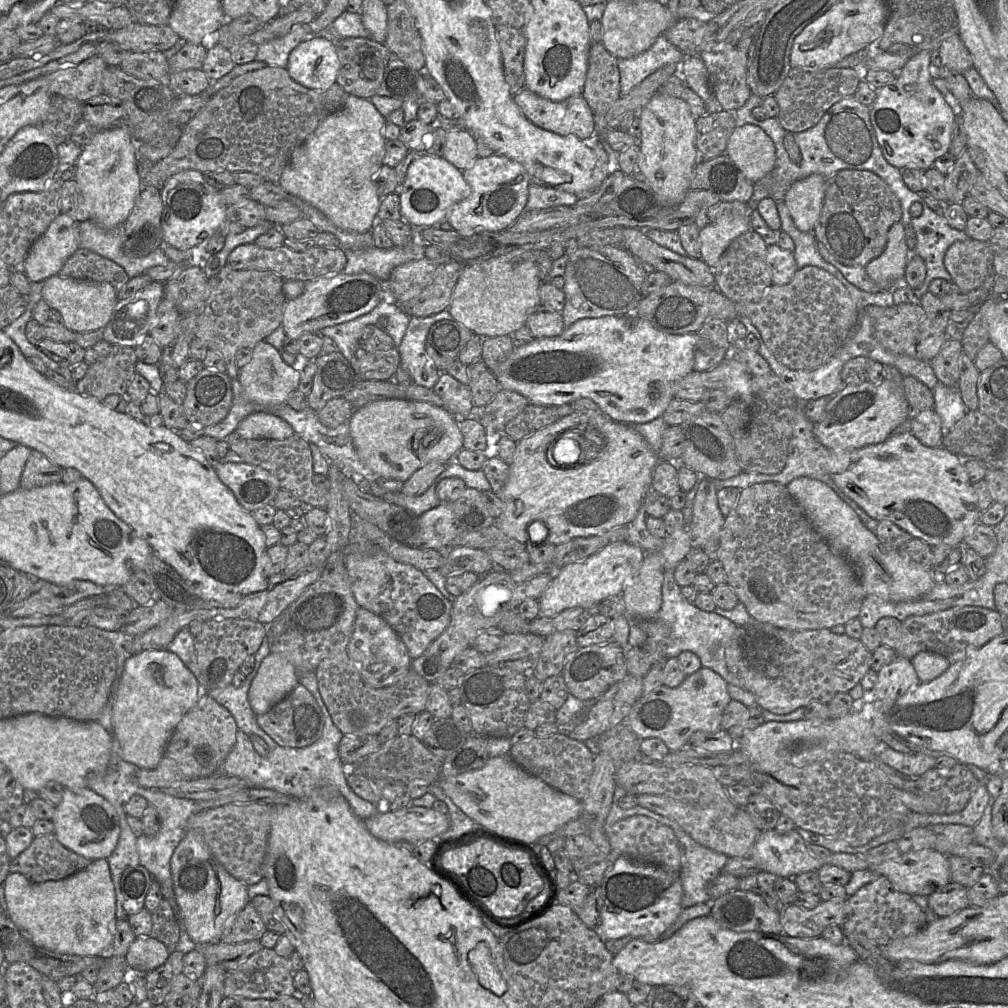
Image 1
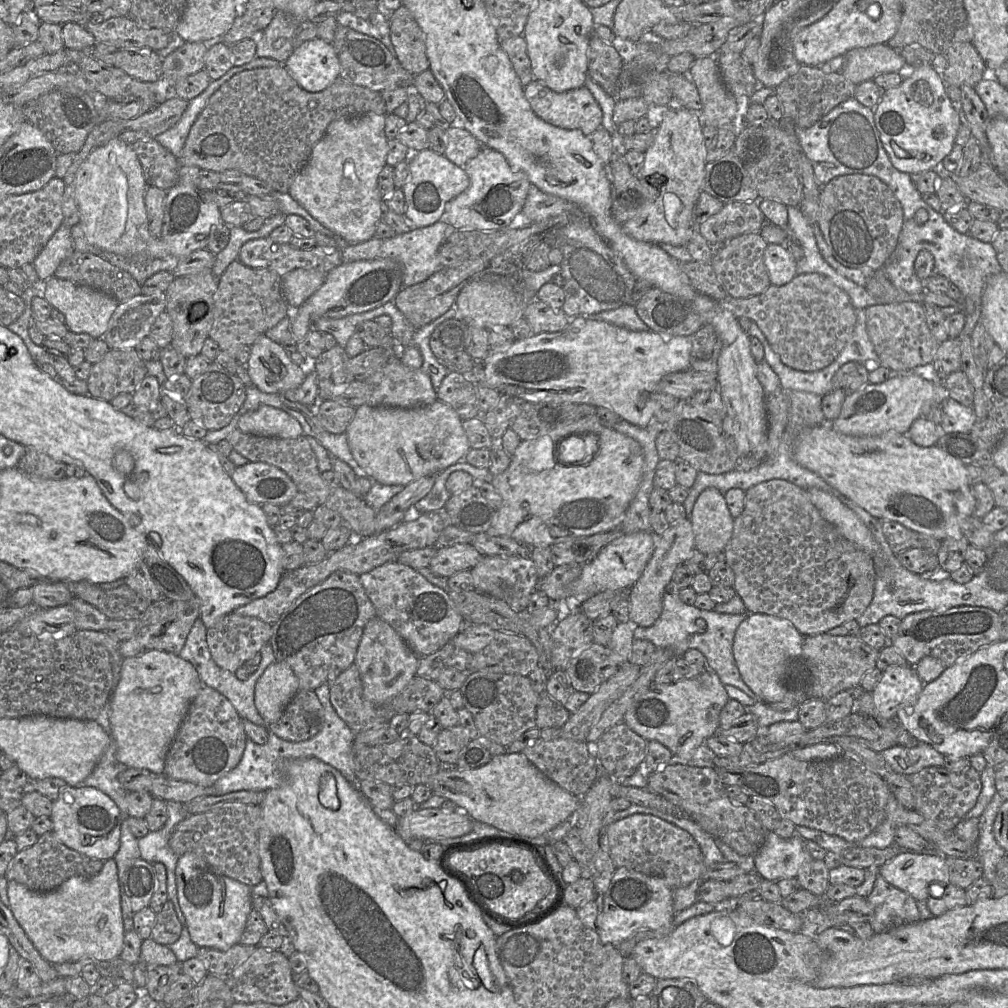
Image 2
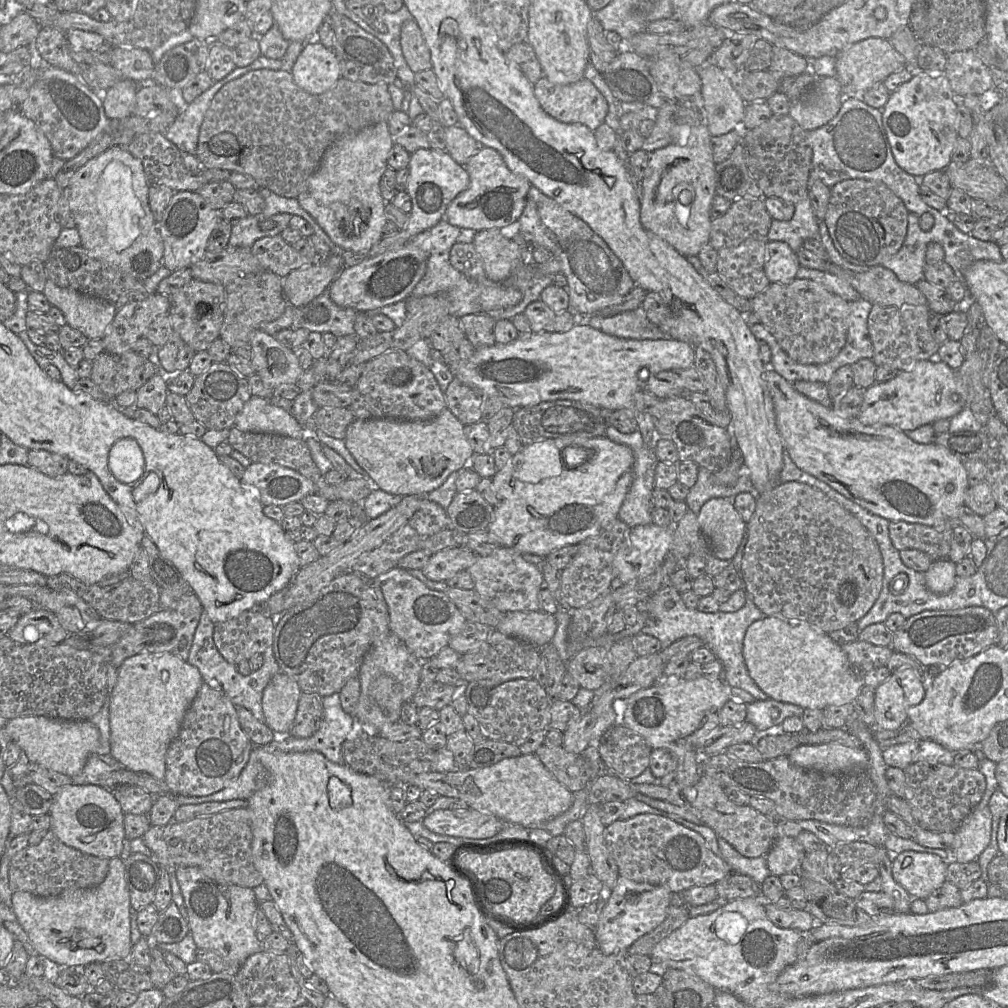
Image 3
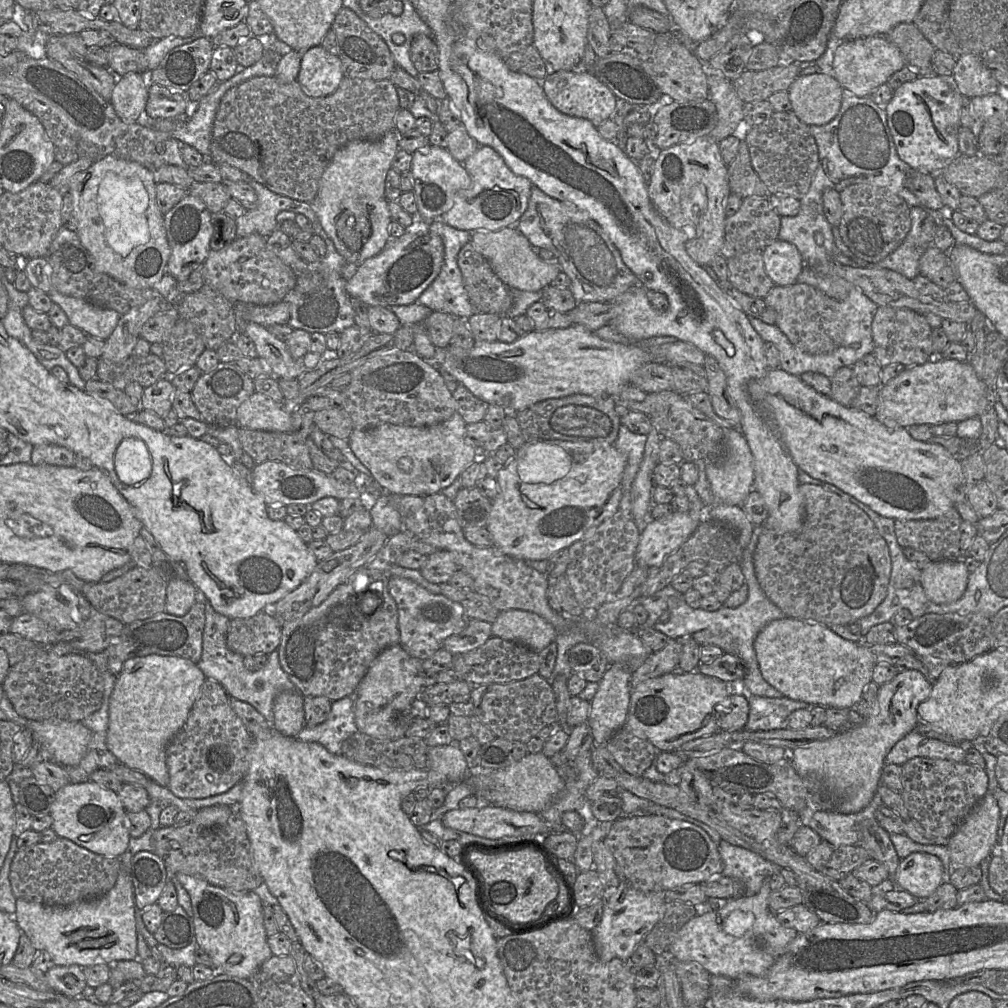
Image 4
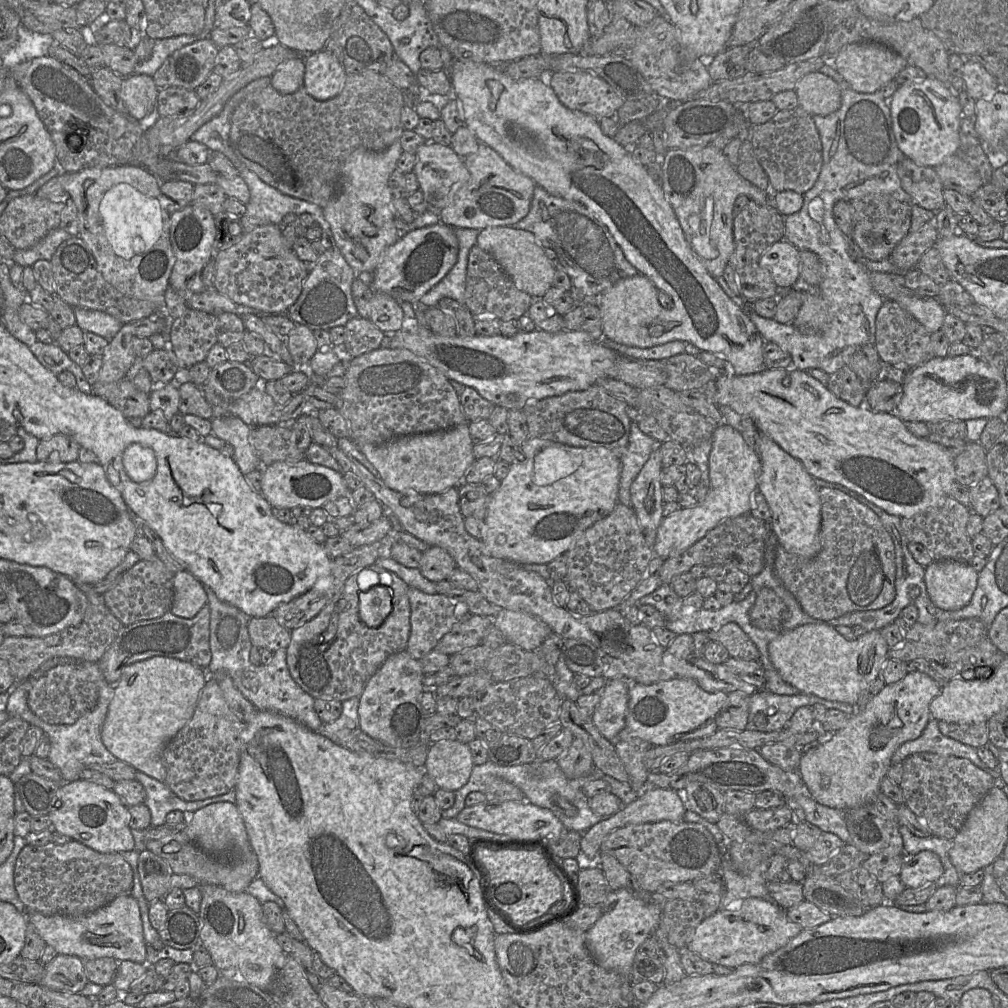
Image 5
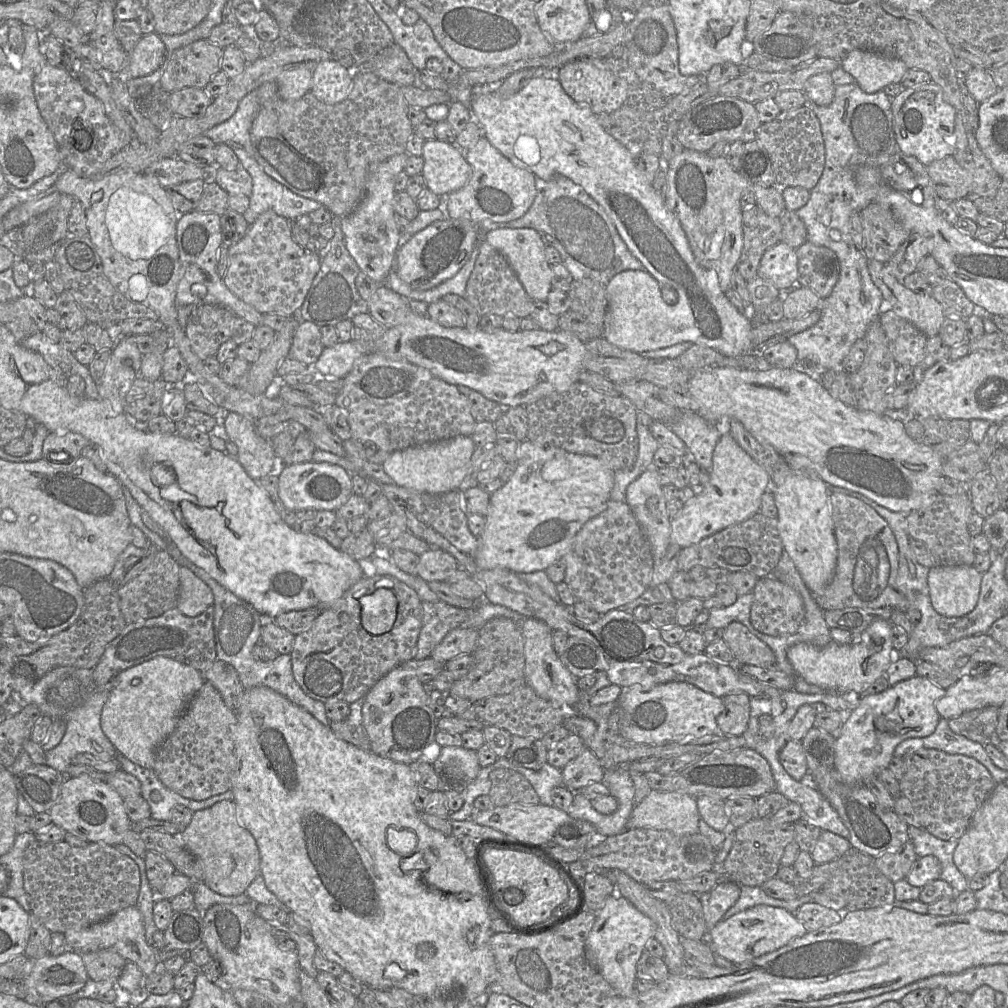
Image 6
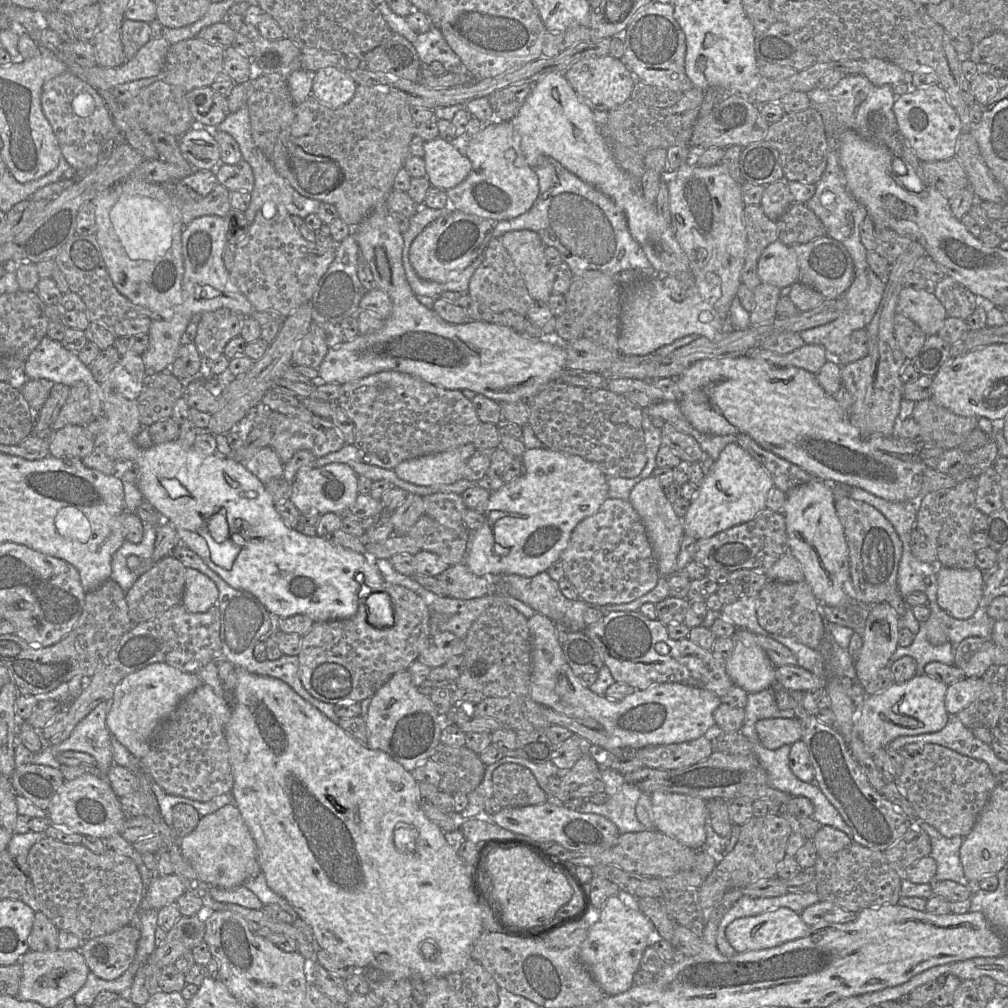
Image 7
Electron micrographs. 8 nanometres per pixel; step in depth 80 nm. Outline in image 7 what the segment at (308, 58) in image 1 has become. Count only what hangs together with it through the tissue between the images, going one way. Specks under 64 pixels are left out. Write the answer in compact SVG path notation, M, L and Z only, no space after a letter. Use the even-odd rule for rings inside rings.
M326 67L314 73L311 95L325 106L336 109L353 98L356 87L357 83L346 71Z

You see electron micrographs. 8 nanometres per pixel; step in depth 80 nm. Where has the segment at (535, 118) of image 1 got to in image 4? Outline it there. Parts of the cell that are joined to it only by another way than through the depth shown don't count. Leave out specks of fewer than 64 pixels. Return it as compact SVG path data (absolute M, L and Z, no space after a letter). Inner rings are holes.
M558 70L541 81L550 103L561 113L589 120L596 128L609 119L616 106L616 96L589 70Z

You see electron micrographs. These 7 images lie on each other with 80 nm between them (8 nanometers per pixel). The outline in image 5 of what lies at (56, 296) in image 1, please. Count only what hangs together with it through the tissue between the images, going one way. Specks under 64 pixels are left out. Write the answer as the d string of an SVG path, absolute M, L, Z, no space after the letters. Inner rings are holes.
M73 307L76 318L76 325L83 332L92 332L111 341L118 333L123 323L117 318L98 310L91 310L82 307Z

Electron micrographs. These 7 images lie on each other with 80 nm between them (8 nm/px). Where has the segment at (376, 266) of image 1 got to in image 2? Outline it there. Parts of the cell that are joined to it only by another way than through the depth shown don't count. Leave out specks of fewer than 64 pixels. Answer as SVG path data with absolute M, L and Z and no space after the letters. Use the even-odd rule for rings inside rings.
M437 221L436 223L423 227L411 229L410 231L396 235L390 239L379 239L373 237L367 241L352 244L344 248L342 252L343 263L361 260L373 260L377 258L390 258L402 265L404 287L409 287L425 281L432 274L443 268L438 259L438 249L446 242L447 237L455 232L452 225Z

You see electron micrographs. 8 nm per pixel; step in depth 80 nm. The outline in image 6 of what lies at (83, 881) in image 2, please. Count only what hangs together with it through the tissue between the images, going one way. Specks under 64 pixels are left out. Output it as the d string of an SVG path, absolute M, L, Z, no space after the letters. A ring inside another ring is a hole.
M129 906L127 908L124 908L116 912L108 919L93 924L87 928L80 929L80 930L69 929L65 931L63 935L65 937L66 944L68 946L69 951L78 952L80 954L84 954L87 952L96 952L100 950L109 950L109 951L116 952L127 961L137 964L137 966L141 969L144 977L150 975L154 971L155 966L158 963L157 962L158 950L155 949L153 946L149 945L146 941L142 915L139 909L137 908L137 906Z

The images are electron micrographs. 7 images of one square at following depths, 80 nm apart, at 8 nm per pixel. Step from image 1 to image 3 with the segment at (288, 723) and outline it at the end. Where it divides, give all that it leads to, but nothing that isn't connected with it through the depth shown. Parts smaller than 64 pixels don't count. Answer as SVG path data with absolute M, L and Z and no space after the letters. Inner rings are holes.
M301 693L295 719L289 731L294 738L314 735L324 720L323 697L317 693Z

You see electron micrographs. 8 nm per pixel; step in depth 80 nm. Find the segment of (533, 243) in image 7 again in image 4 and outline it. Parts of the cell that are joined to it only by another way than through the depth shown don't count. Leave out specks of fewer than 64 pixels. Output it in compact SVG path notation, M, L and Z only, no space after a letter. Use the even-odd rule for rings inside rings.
M517 229L476 230L471 235L474 249L485 257L495 274L510 288L523 291L539 291L551 285L561 272L559 265L541 260L537 250Z

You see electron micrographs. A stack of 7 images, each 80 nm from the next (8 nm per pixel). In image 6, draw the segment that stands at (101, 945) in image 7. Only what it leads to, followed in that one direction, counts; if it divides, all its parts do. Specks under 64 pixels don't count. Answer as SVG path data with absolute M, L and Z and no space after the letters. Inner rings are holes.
M109 950L81 954L88 978L96 982L118 978L128 962L121 955Z

